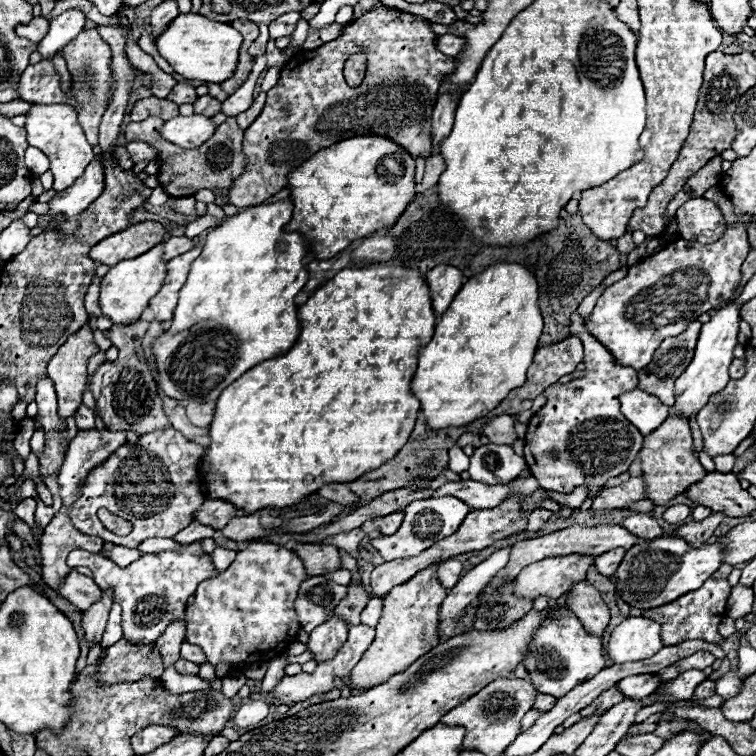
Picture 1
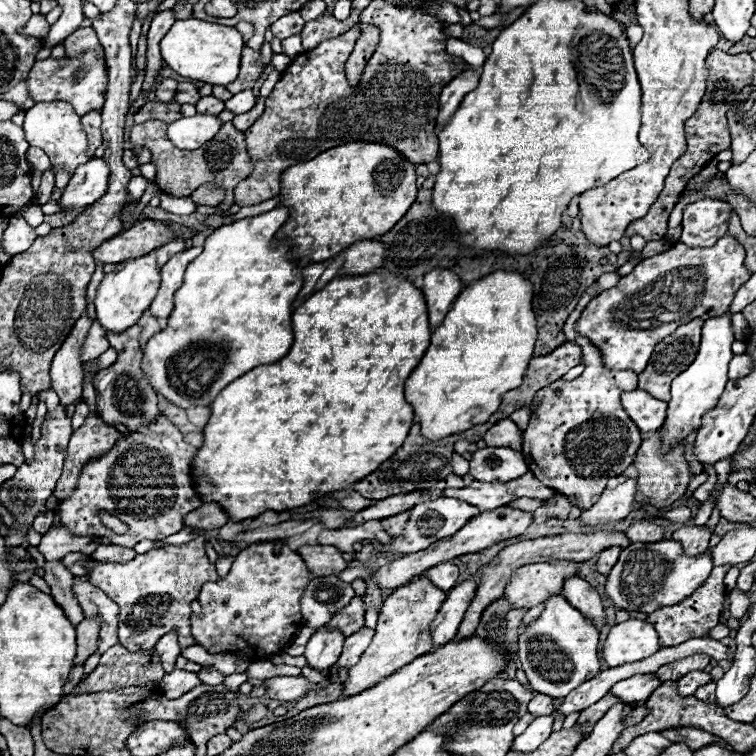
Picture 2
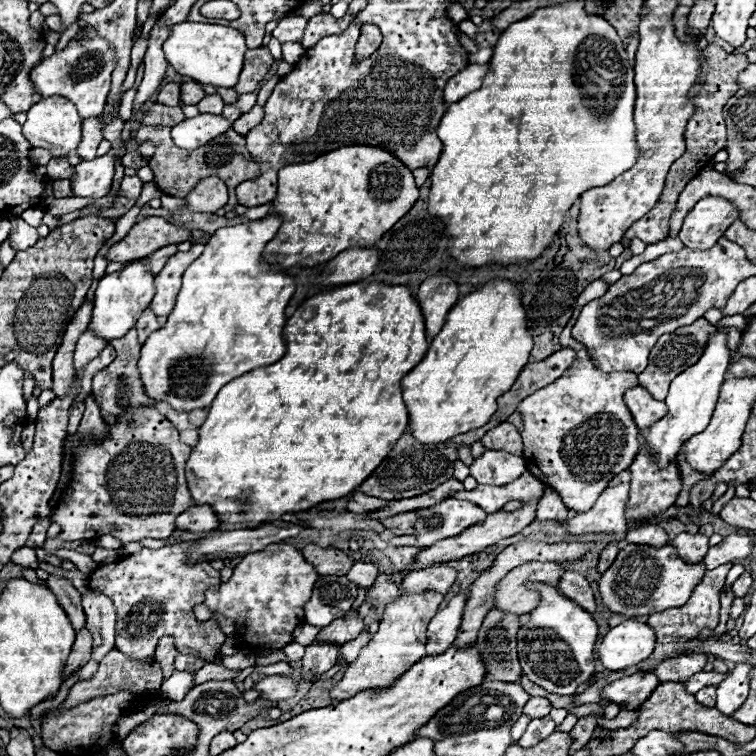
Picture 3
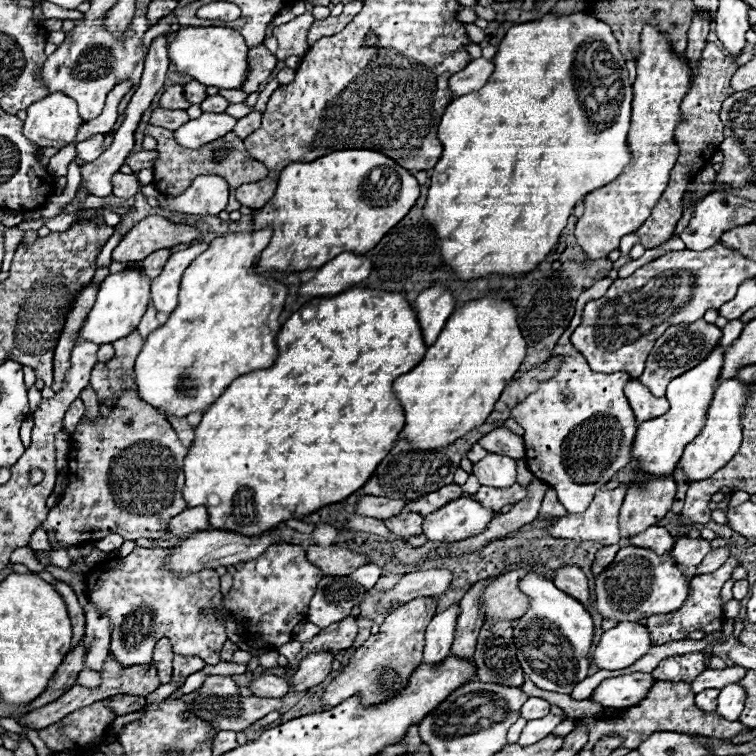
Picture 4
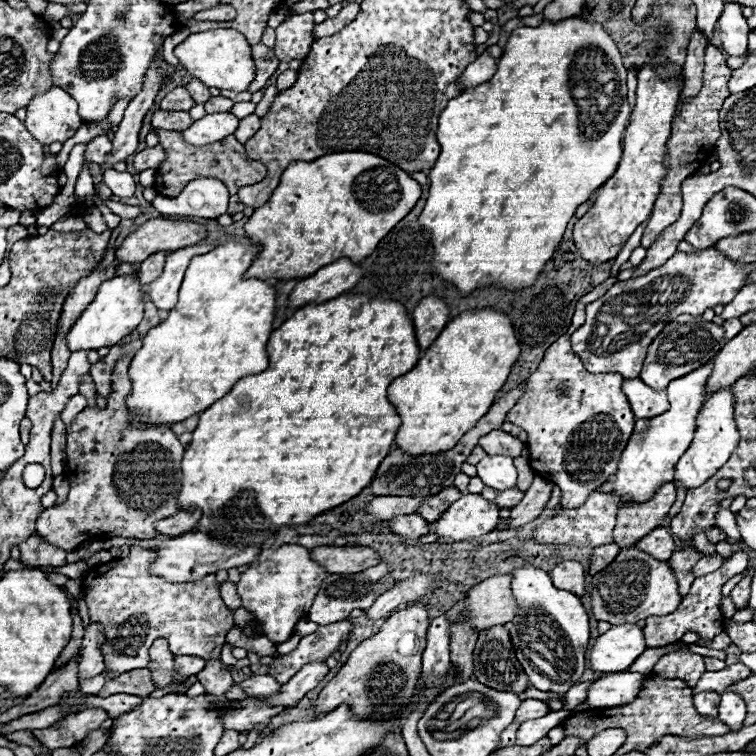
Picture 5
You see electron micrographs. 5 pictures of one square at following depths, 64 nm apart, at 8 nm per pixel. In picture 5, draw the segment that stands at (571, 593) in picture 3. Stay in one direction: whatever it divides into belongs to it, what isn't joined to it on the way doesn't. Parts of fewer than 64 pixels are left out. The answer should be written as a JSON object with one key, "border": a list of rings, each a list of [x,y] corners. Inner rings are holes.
{"border":[[[574,560],[560,562],[550,570],[550,578],[560,590],[568,590],[578,596],[584,594],[584,568],[580,562]]]}

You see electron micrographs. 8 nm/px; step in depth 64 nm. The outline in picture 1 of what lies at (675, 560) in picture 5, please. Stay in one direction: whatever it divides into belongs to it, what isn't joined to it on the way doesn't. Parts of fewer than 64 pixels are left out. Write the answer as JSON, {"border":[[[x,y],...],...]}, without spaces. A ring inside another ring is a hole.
{"border":[[[714,512],[710,514],[706,520],[702,522],[690,522],[684,524],[682,528],[676,530],[676,536],[680,536],[682,540],[688,542],[690,548],[700,548],[706,544],[706,540],[712,536],[712,532],[716,530],[716,526],[722,522],[724,514],[722,512]]]}

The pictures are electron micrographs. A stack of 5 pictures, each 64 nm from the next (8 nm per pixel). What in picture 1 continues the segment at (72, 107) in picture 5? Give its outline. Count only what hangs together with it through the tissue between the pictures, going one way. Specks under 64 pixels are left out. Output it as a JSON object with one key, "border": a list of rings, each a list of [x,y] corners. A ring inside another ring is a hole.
{"border":[[[32,104],[32,108],[26,114],[24,128],[28,134],[28,144],[40,148],[50,158],[50,172],[54,174],[54,190],[68,188],[94,160],[92,146],[86,142],[86,136],[78,124],[78,114],[68,104]]]}

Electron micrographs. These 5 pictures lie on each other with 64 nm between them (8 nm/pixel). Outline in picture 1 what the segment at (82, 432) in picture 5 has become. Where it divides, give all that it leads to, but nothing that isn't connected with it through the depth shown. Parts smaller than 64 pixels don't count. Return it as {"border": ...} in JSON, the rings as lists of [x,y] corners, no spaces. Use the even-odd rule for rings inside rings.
{"border":[[[174,428],[142,434],[136,444],[122,444],[112,456],[108,456],[108,460],[104,460],[104,464],[98,464],[88,472],[80,498],[68,508],[74,528],[126,548],[138,548],[146,538],[172,538],[192,522],[192,514],[206,500],[198,474],[202,454],[204,448],[200,444],[186,440]],[[100,508],[130,520],[132,532],[128,536],[108,532],[96,516]]]}

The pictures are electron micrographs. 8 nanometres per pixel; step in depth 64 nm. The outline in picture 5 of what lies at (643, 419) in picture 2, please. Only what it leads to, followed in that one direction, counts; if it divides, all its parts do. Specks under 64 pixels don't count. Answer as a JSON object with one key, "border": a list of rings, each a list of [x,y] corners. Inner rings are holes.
{"border":[[[640,378],[624,380],[622,390],[624,390],[636,418],[654,418],[668,410],[666,390],[648,388]]]}

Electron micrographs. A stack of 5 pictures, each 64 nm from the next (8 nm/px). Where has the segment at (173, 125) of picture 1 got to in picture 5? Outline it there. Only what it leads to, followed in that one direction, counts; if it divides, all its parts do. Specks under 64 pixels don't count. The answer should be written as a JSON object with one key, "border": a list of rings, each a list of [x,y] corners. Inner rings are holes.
{"border":[[[232,112],[206,114],[204,118],[196,120],[190,128],[186,128],[182,134],[186,142],[194,146],[204,146],[204,144],[220,142],[226,136],[232,136],[238,124],[240,124],[240,118],[236,118]]]}

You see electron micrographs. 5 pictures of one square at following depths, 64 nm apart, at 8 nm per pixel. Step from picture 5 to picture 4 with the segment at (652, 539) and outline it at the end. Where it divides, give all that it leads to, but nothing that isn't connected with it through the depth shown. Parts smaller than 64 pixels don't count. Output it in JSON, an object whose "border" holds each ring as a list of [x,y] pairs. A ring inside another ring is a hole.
{"border":[[[650,526],[648,530],[632,536],[628,540],[630,544],[640,544],[642,548],[652,548],[654,552],[670,552],[674,538],[670,536],[670,532],[662,526]]]}

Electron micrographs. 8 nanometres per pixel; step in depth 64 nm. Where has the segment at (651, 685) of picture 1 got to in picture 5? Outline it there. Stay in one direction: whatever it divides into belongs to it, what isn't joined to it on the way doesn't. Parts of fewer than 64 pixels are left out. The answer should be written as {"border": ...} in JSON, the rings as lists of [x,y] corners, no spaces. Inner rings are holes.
{"border":[[[620,672],[620,674],[606,674],[594,680],[588,686],[588,694],[584,704],[590,708],[614,708],[630,704],[640,688],[642,688],[644,676],[638,672]]]}

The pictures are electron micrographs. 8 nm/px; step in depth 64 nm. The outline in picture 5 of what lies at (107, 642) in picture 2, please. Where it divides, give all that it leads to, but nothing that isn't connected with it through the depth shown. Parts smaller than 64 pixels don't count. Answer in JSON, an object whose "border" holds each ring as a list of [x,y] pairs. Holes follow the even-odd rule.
{"border":[[[90,624],[86,634],[84,634],[80,652],[78,652],[78,678],[80,680],[82,678],[94,678],[94,676],[104,672],[104,660],[100,654],[100,644],[104,640],[106,638],[100,634],[98,626]]]}

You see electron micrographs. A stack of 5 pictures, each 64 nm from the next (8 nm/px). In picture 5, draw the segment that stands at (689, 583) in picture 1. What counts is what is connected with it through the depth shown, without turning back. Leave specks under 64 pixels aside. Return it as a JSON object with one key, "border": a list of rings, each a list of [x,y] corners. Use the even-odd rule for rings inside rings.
{"border":[[[636,548],[620,550],[610,566],[592,576],[590,588],[594,618],[610,624],[636,624],[648,616],[664,616],[674,612],[680,604],[678,584],[668,562],[658,562],[650,554]]]}

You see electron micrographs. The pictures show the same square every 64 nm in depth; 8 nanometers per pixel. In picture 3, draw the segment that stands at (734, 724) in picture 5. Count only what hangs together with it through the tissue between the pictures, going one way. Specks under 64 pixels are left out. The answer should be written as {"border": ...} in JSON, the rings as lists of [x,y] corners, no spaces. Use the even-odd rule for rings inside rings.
{"border":[[[736,664],[730,676],[718,686],[718,702],[716,708],[724,712],[724,716],[732,716],[740,704],[748,698],[748,672],[750,664]]]}

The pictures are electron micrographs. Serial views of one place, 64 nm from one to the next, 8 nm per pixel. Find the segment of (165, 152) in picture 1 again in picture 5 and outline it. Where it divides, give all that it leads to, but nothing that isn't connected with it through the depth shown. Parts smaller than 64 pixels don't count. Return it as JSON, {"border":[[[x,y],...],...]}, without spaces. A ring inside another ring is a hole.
{"border":[[[156,130],[158,138],[160,138],[160,144],[164,146],[166,150],[166,160],[160,164],[158,168],[158,174],[156,174],[156,184],[154,184],[154,190],[160,194],[160,196],[178,196],[184,186],[192,180],[198,180],[200,176],[212,176],[216,180],[224,180],[228,192],[230,192],[230,206],[228,206],[228,214],[234,216],[238,212],[244,210],[244,204],[238,200],[238,190],[240,186],[244,184],[256,184],[260,180],[264,180],[266,176],[266,166],[256,162],[256,160],[250,160],[244,152],[244,146],[234,138],[234,136],[228,136],[220,142],[214,142],[214,144],[206,144],[206,146],[192,146],[188,144],[180,132],[172,132],[172,130]]]}

